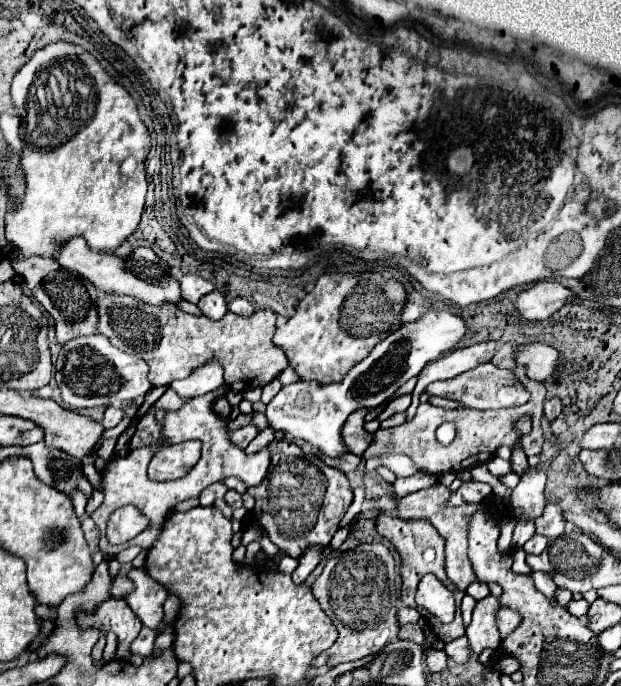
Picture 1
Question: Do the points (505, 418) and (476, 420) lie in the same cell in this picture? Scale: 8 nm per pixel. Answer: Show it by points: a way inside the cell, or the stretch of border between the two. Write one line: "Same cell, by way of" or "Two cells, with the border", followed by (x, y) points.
Same cell, by way of (490, 425)

